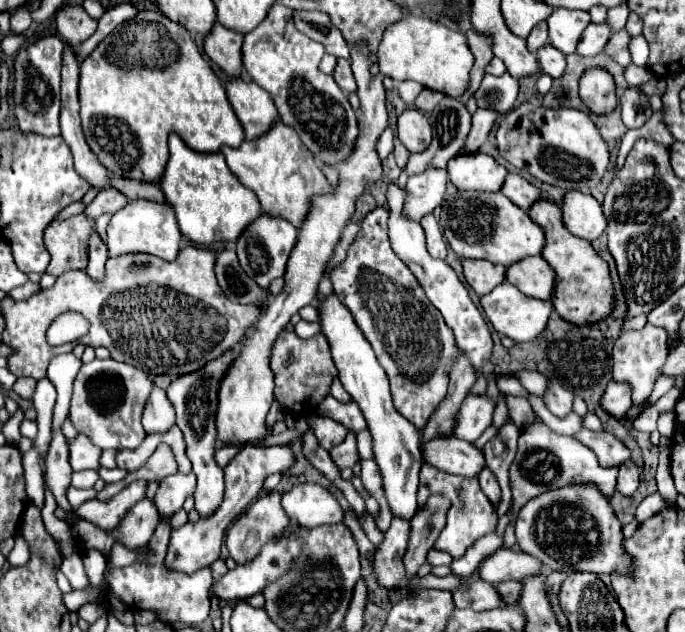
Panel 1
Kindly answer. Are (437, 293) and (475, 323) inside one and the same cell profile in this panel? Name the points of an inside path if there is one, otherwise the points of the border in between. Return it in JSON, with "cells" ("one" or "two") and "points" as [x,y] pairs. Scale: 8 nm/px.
{"cells":"one","points":[[458,311]]}

